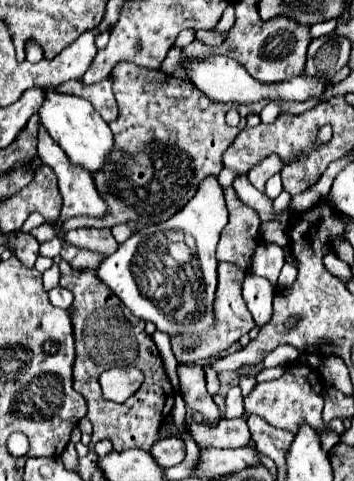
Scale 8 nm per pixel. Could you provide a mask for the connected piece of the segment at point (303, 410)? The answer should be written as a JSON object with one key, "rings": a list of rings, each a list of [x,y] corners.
{"rings":[[[291,364],[291,368],[277,380],[261,382],[257,384],[249,396],[245,398],[245,412],[247,414],[259,414],[267,422],[271,422],[275,428],[287,428],[289,432],[297,432],[295,428],[303,422],[307,422],[313,430],[325,428],[325,422],[321,420],[321,412],[324,408],[325,384],[321,376],[313,368],[305,364]]]}

